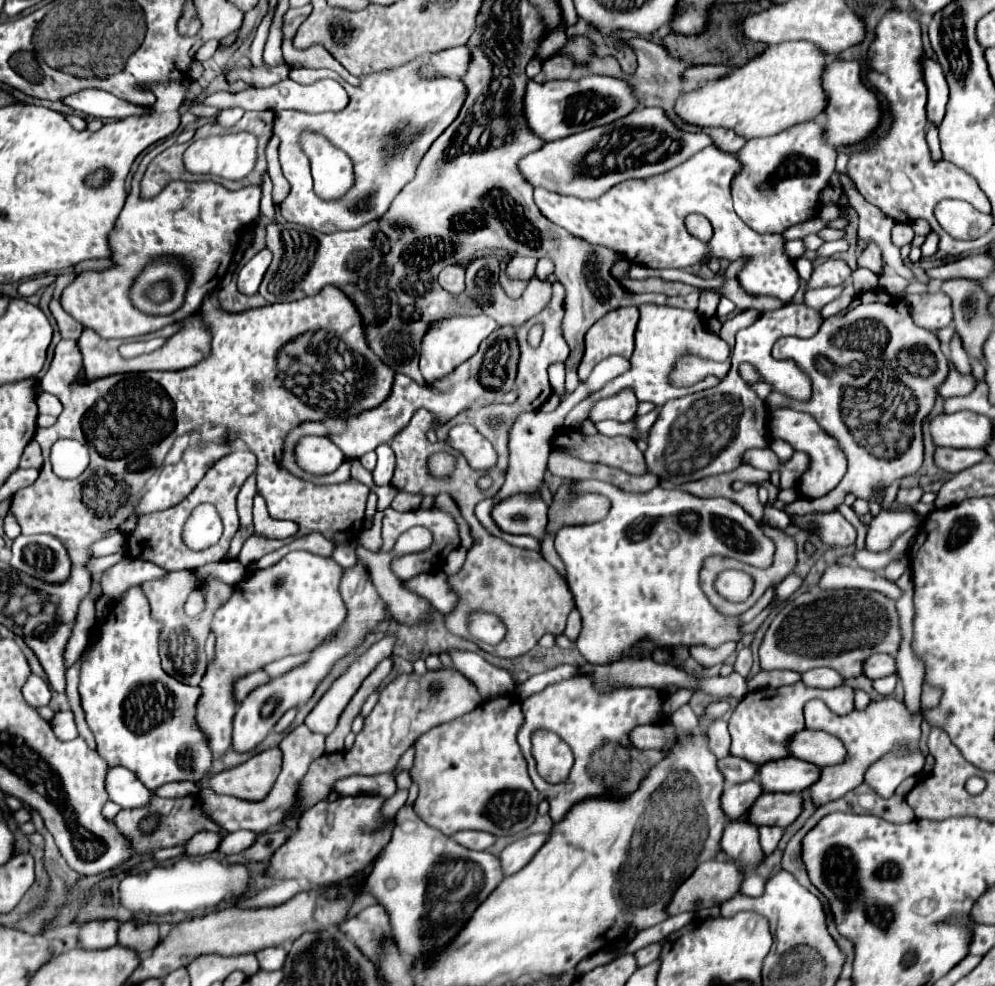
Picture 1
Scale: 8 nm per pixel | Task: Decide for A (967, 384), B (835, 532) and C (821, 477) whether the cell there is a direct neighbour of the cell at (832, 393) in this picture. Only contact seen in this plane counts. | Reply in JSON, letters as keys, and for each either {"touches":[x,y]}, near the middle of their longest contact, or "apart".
{"A":{"touches":[945,378]},"B":{"touches":[819,512]},"C":{"touches":[828,434]}}

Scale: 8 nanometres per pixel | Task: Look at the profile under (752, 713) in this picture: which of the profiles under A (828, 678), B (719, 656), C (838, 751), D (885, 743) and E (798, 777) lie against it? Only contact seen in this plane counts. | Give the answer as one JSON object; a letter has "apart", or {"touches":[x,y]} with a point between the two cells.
{"A":{"touches":[820,687]},"B":"apart","C":{"touches":[791,738]},"D":{"touches":[824,704]},"E":{"touches":[774,760]}}

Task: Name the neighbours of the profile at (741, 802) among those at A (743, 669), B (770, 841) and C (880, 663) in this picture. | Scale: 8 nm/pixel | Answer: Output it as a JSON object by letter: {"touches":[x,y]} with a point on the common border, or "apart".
{"A":"apart","B":"apart","C":"apart"}

